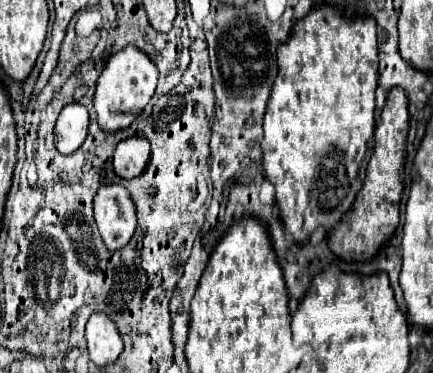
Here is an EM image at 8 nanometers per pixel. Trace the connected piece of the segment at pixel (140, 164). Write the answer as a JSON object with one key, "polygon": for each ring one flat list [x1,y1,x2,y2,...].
{"polygon":[[140,135,130,137,118,143,114,151,114,173,124,181,140,177,148,165,148,159,150,159,150,143]]}

